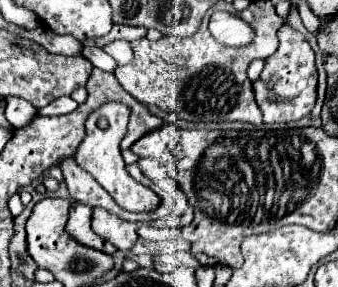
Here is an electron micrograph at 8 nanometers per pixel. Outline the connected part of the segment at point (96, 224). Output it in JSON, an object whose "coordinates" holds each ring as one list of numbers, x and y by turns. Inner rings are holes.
{"coordinates":[[93,207,92,211,92,229,103,239,111,241,117,249,121,251,129,251,133,249,135,241,137,241,137,229,143,223,127,223,123,219,119,219,117,215,101,209,101,207]]}

